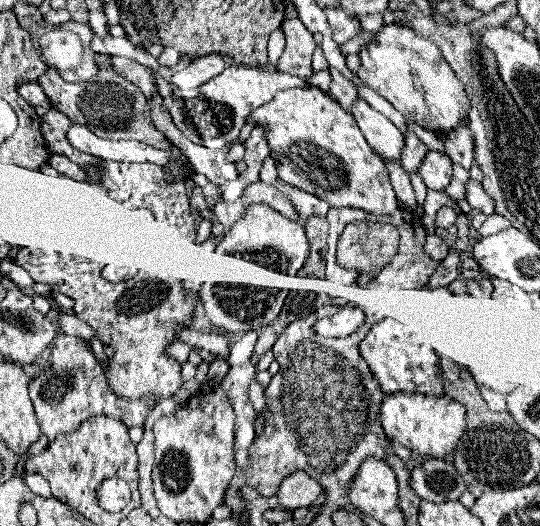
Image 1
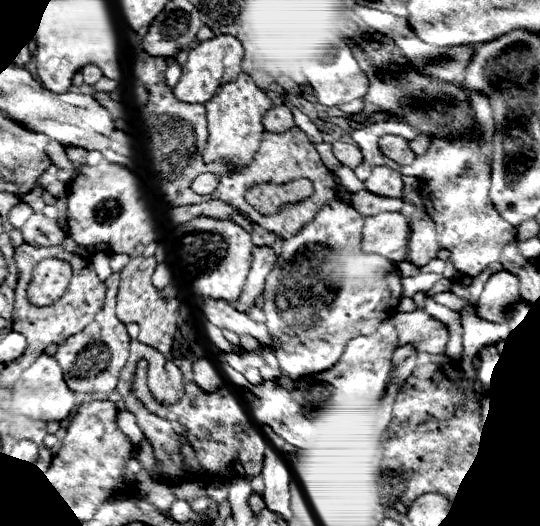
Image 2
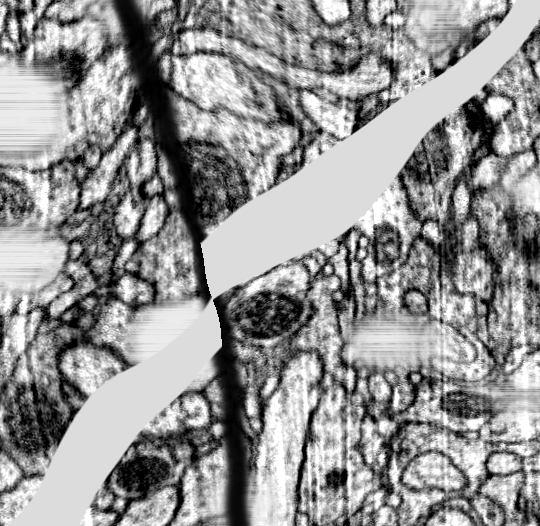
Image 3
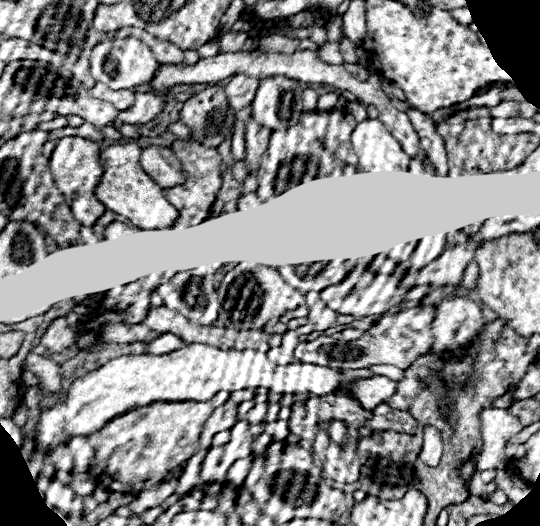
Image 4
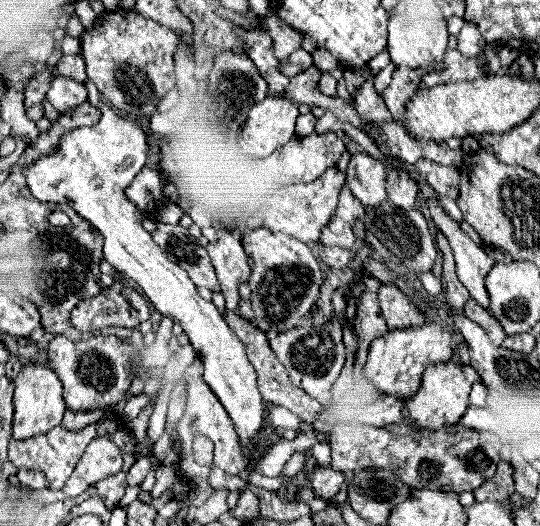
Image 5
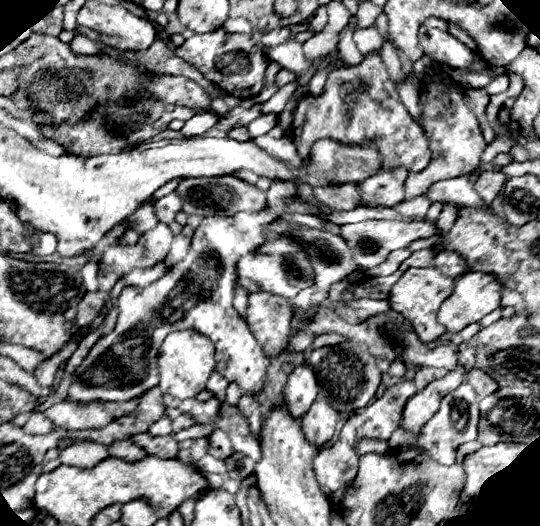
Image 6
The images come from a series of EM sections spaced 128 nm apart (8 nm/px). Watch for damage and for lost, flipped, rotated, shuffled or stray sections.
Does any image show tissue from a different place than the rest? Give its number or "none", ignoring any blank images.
none

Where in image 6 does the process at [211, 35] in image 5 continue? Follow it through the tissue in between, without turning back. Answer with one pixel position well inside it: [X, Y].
[1, 402]

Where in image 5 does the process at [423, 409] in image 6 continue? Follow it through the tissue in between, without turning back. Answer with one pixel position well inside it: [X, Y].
[471, 260]

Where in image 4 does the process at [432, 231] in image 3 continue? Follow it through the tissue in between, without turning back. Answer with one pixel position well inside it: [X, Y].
[392, 373]

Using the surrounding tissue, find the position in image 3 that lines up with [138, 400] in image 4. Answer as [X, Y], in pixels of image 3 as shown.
[291, 458]

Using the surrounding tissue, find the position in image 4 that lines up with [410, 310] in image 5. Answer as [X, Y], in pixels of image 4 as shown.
[162, 163]

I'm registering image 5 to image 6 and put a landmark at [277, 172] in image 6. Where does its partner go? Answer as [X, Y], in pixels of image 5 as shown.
[212, 331]

